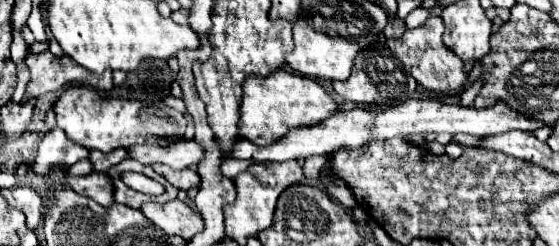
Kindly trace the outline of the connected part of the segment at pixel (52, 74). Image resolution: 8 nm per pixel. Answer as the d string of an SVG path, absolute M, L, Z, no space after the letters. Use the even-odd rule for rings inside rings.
M50 51L38 55L26 55L26 65L30 69L30 83L26 87L28 97L40 97L50 91L60 91L66 83L78 83L96 91L112 89L112 73L86 73L80 65L74 65L70 57L54 57Z

